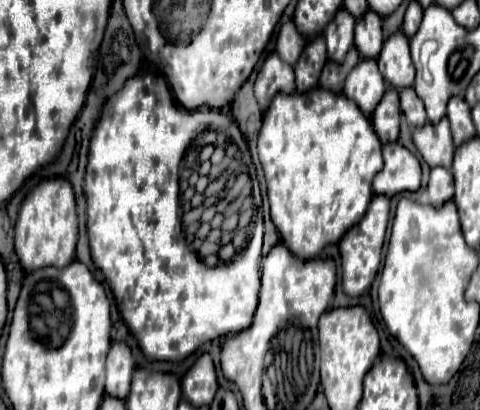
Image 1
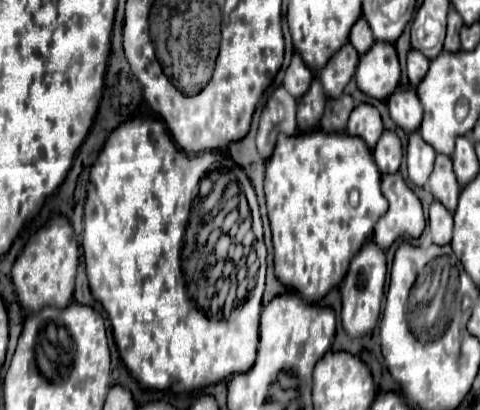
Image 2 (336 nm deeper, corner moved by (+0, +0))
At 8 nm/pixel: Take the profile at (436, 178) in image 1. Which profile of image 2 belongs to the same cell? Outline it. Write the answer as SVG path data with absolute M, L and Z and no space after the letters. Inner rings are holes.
M433 200L429 208L429 232L435 244L449 244L453 230L453 214L439 202Z

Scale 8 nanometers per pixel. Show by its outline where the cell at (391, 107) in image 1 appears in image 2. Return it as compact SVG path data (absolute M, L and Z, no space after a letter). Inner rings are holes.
M385 130L373 148L373 158L381 174L397 172L401 164L401 156L403 156L403 148L401 148L399 136L393 130Z

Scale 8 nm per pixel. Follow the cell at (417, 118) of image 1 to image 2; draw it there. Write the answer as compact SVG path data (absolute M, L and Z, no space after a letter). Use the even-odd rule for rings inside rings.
M419 130L409 134L409 144L407 144L407 168L409 168L409 178L417 186L425 186L431 174L431 164L435 160L435 150L431 144L427 144Z

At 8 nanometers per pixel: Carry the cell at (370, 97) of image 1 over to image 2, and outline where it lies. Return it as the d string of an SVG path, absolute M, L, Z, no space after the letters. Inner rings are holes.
M359 104L353 108L349 122L347 122L347 134L361 136L369 148L375 146L383 132L381 114L373 104Z

